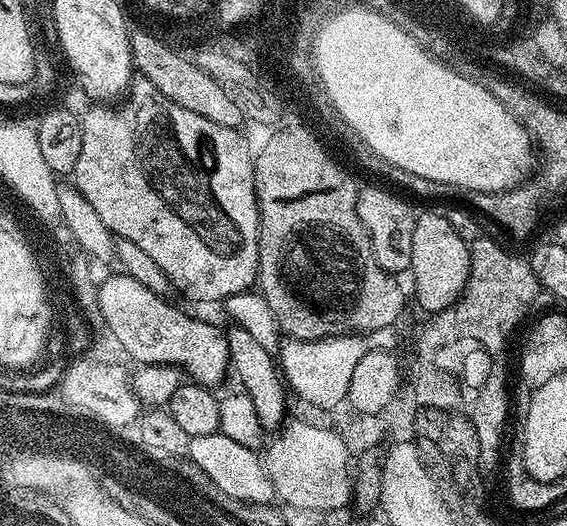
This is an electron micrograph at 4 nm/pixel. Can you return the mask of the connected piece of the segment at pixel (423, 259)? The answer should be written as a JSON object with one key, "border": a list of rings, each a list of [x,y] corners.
{"border":[[[437,211],[431,213],[417,213],[415,223],[415,236],[411,238],[411,263],[408,272],[413,273],[413,285],[417,288],[417,301],[426,309],[426,314],[441,313],[445,310],[445,299],[459,287],[459,283],[465,283],[463,275],[469,275],[469,250],[470,242],[461,237],[455,229]]]}

